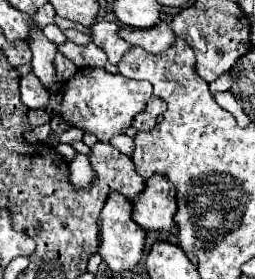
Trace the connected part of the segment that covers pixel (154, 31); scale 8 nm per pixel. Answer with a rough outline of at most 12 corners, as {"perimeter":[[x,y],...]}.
{"perimeter":[[168,23],[150,29],[120,29],[120,39],[148,53],[176,41]]}

